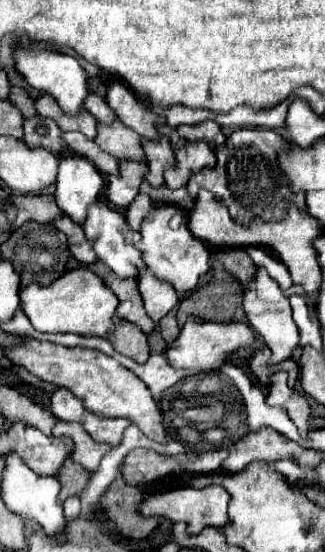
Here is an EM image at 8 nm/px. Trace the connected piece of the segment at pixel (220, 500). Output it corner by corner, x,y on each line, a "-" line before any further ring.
211,485
205,489
173,489
167,493
149,495
139,505
139,515
143,515
143,517
167,517
171,521
183,521
183,523
187,523
187,531
197,533
205,525
223,527
227,523
227,503
229,503
229,493
223,487

